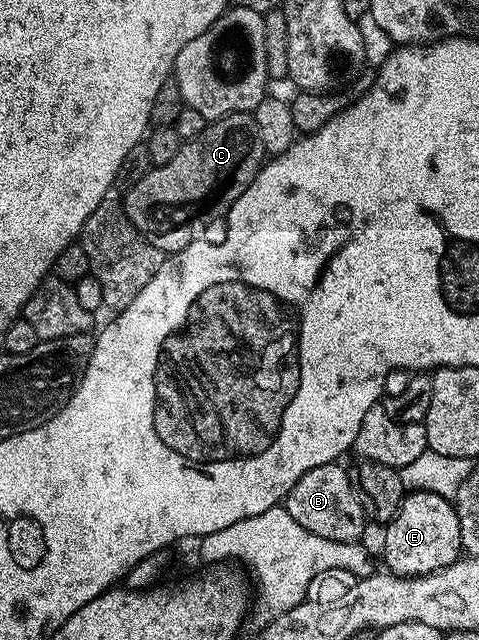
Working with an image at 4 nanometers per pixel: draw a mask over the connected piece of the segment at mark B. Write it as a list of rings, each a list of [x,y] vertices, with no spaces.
[[[332,463],[305,471],[305,475],[301,475],[301,479],[297,479],[295,486],[288,491],[285,508],[289,511],[289,515],[293,515],[293,519],[297,519],[297,523],[301,523],[301,527],[305,527],[305,531],[313,531],[313,535],[321,535],[325,539],[358,542],[362,538],[365,510],[360,494],[353,484],[352,474],[350,477],[341,466],[342,464]]]

